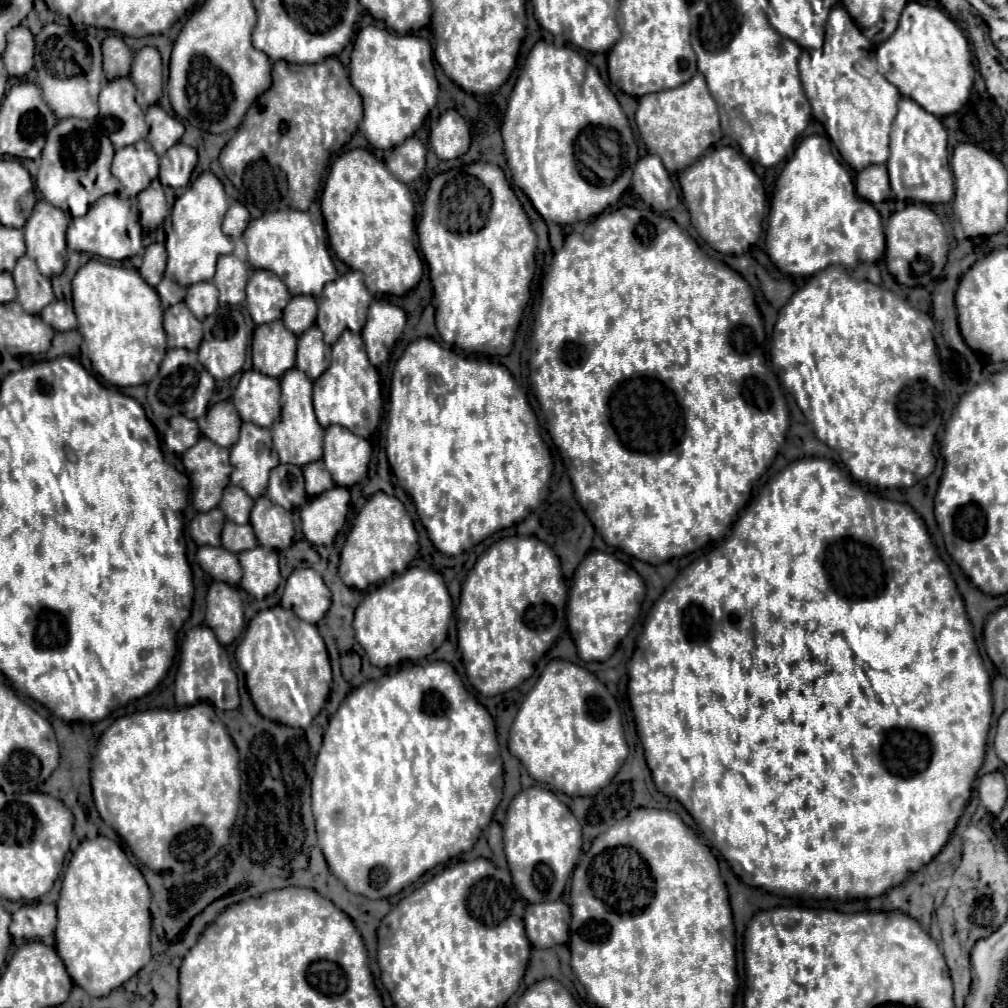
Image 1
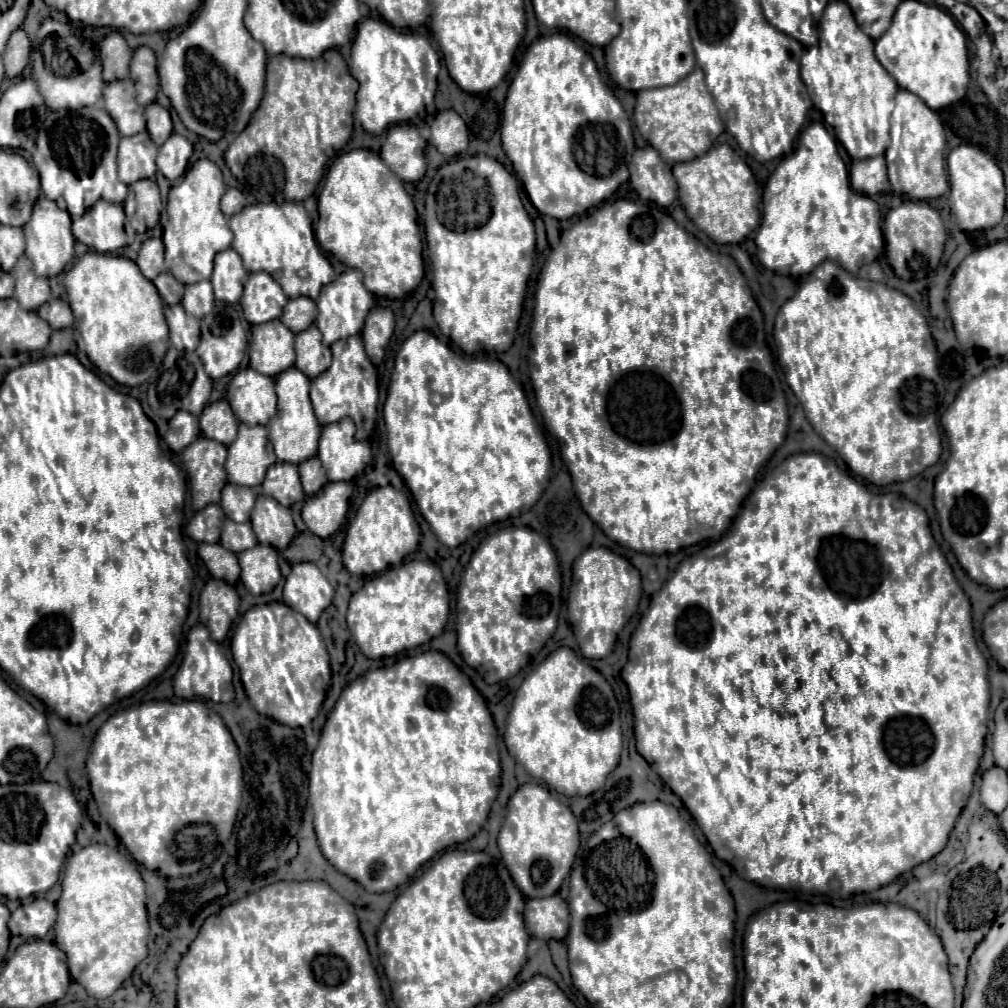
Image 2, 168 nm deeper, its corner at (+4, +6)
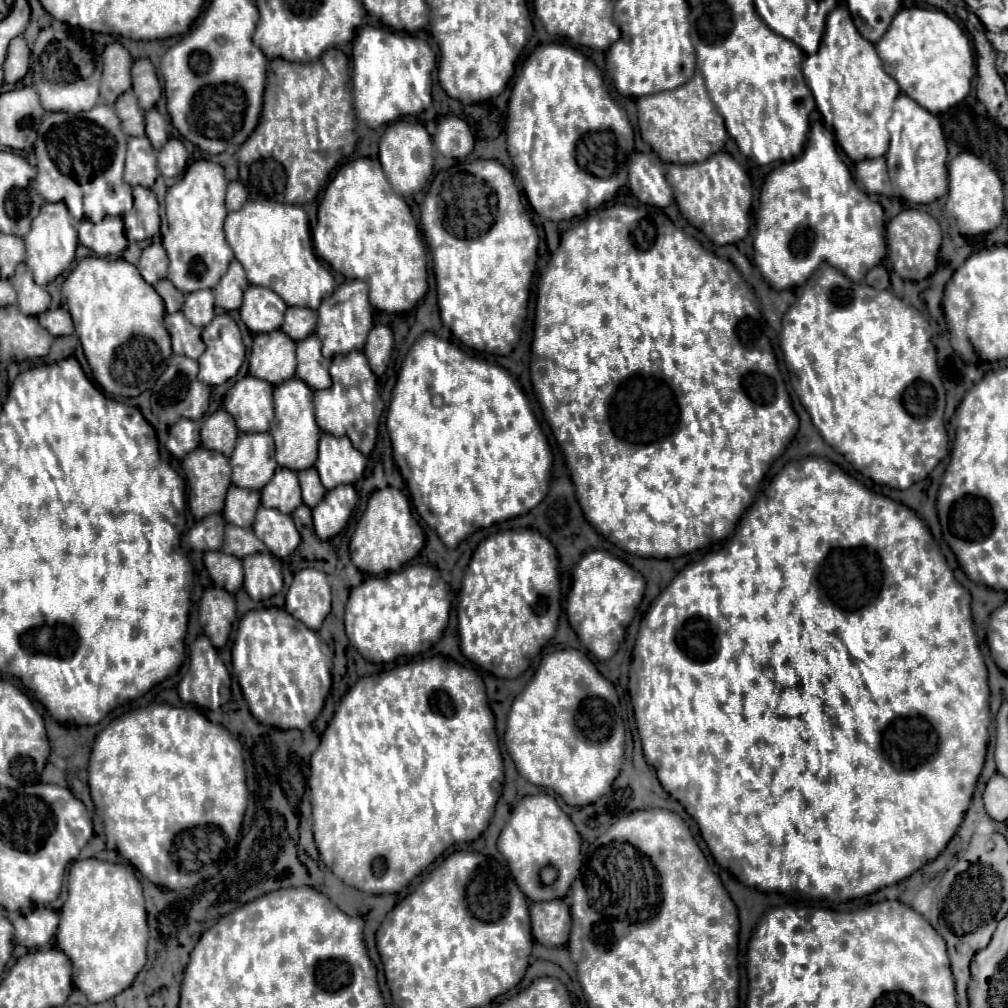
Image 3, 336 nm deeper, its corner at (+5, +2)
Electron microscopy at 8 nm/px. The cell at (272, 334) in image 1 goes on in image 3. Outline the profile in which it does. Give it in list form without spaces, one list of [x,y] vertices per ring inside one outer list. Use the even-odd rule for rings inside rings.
[[[281,330],[257,334],[249,356],[249,374],[277,386],[295,376],[295,342]]]

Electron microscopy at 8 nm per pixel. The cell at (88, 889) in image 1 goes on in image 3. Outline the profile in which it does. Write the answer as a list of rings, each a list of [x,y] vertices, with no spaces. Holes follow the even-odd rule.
[[[97,858],[77,860],[67,878],[67,900],[61,908],[61,922],[57,928],[57,948],[63,950],[73,964],[73,984],[81,990],[89,1002],[99,1004],[131,986],[137,972],[147,962],[147,912],[145,898],[137,876],[123,864],[111,864]]]

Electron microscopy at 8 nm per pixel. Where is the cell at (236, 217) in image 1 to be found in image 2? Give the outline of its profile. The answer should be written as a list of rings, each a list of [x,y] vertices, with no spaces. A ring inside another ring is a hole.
[[[228,188],[226,194],[222,196],[222,212],[224,212],[226,216],[236,214],[236,210],[242,210],[244,206],[246,206],[246,198],[244,198],[244,194],[242,194],[240,190],[236,190],[236,188]]]

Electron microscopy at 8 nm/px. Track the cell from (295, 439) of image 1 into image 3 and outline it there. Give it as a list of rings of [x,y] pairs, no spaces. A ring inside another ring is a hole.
[[[289,378],[287,382],[275,386],[275,420],[271,422],[269,434],[275,440],[277,462],[289,470],[307,470],[315,464],[318,455],[319,428],[313,416],[313,392],[299,378]]]

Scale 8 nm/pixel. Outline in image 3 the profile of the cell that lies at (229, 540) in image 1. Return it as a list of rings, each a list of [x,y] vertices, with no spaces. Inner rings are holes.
[[[225,526],[225,542],[223,542],[223,552],[237,556],[237,558],[245,558],[247,554],[255,554],[255,552],[265,552],[265,544],[255,538],[251,528],[239,528],[239,526]]]

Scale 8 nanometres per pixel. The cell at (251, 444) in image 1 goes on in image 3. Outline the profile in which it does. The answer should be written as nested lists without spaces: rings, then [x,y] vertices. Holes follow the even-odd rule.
[[[269,432],[239,434],[235,450],[229,458],[233,468],[233,484],[261,490],[275,474],[275,446]]]

